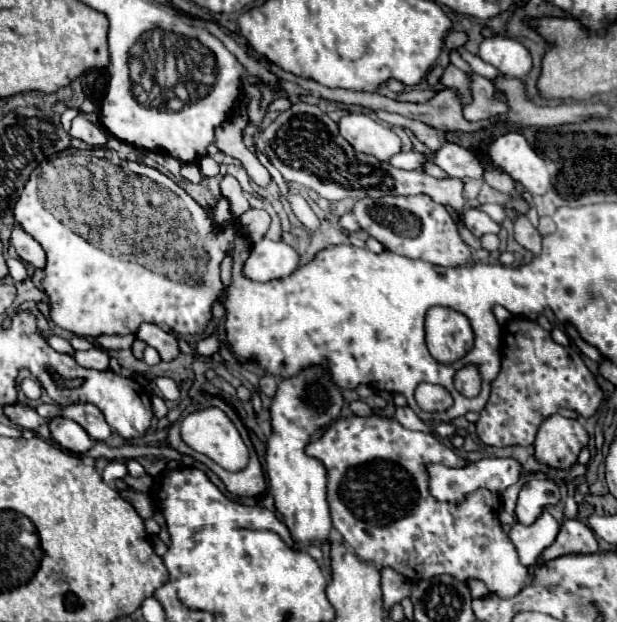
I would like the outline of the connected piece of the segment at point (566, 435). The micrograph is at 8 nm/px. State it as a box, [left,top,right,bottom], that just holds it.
[535,415,589,469]

